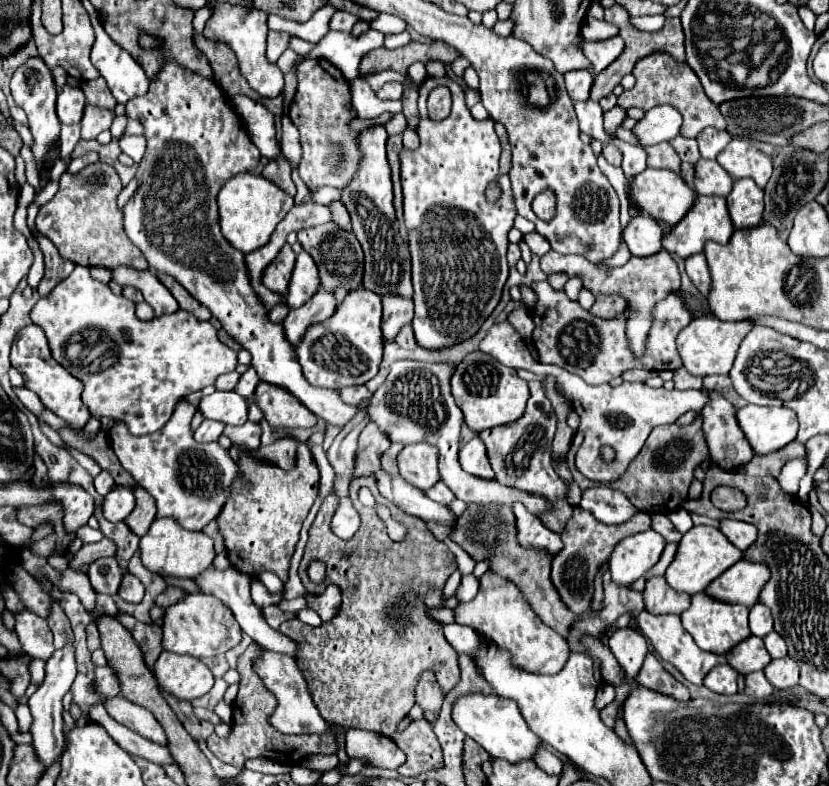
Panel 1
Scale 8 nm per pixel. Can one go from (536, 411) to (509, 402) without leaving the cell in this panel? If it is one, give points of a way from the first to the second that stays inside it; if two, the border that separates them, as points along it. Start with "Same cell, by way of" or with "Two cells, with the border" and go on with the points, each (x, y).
Two cells, with the border (479, 435), (486, 429), (507, 425), (522, 417), (529, 399), (527, 383)

